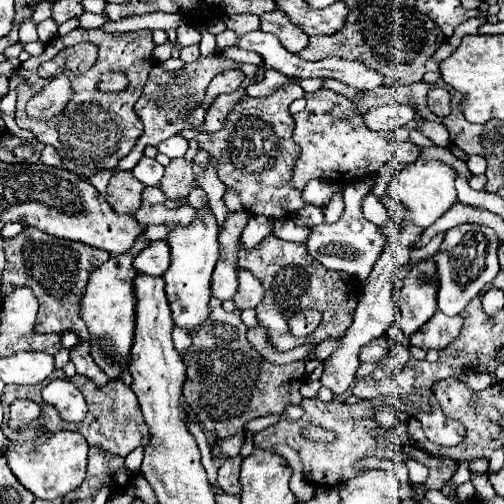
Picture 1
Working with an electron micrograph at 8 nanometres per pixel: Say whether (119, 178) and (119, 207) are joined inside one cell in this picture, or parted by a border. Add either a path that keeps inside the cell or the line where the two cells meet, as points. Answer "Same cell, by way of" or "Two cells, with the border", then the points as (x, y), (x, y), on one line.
Same cell, by way of (118, 193)

